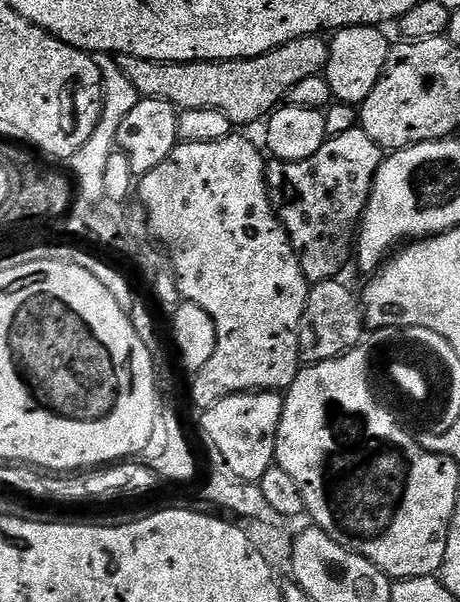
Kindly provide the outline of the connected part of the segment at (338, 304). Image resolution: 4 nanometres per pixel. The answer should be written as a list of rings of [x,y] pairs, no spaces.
[[[342,280],[315,282],[304,304],[304,316],[298,329],[298,356],[303,363],[327,362],[348,353],[359,345],[364,331],[362,303]]]

